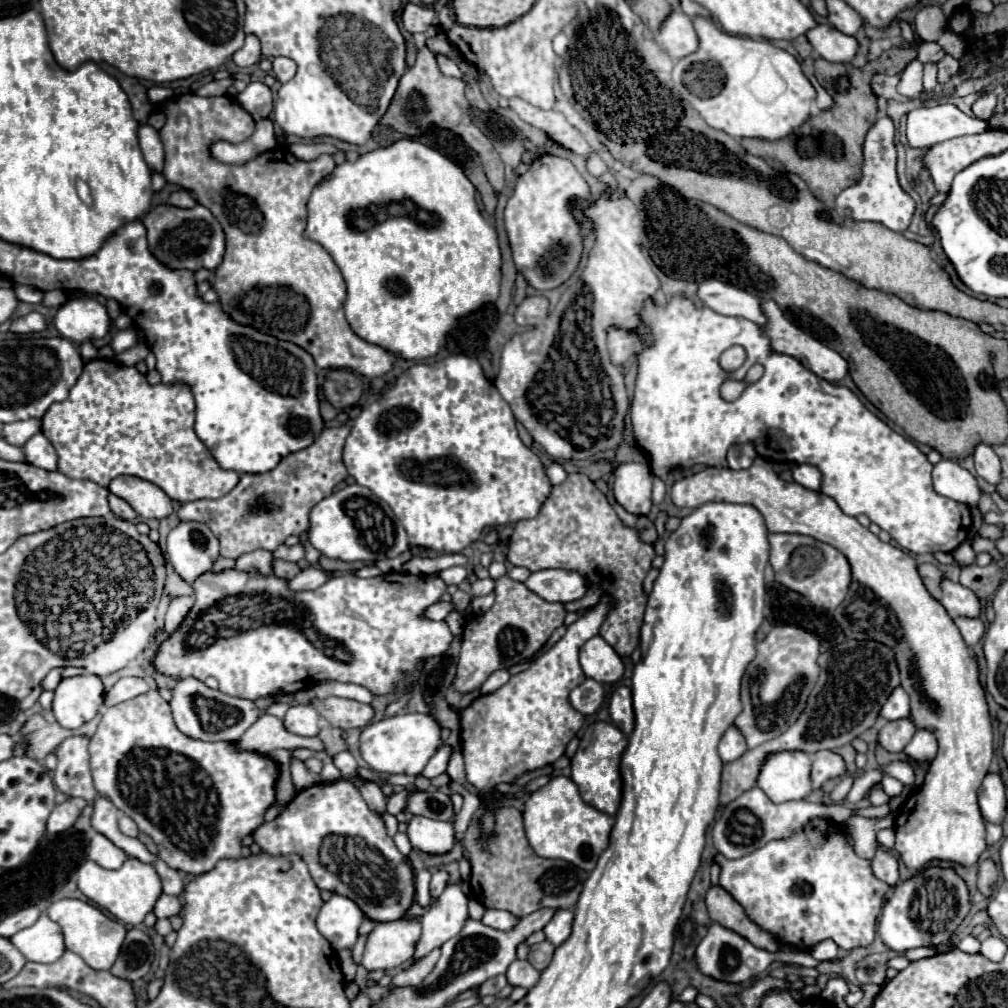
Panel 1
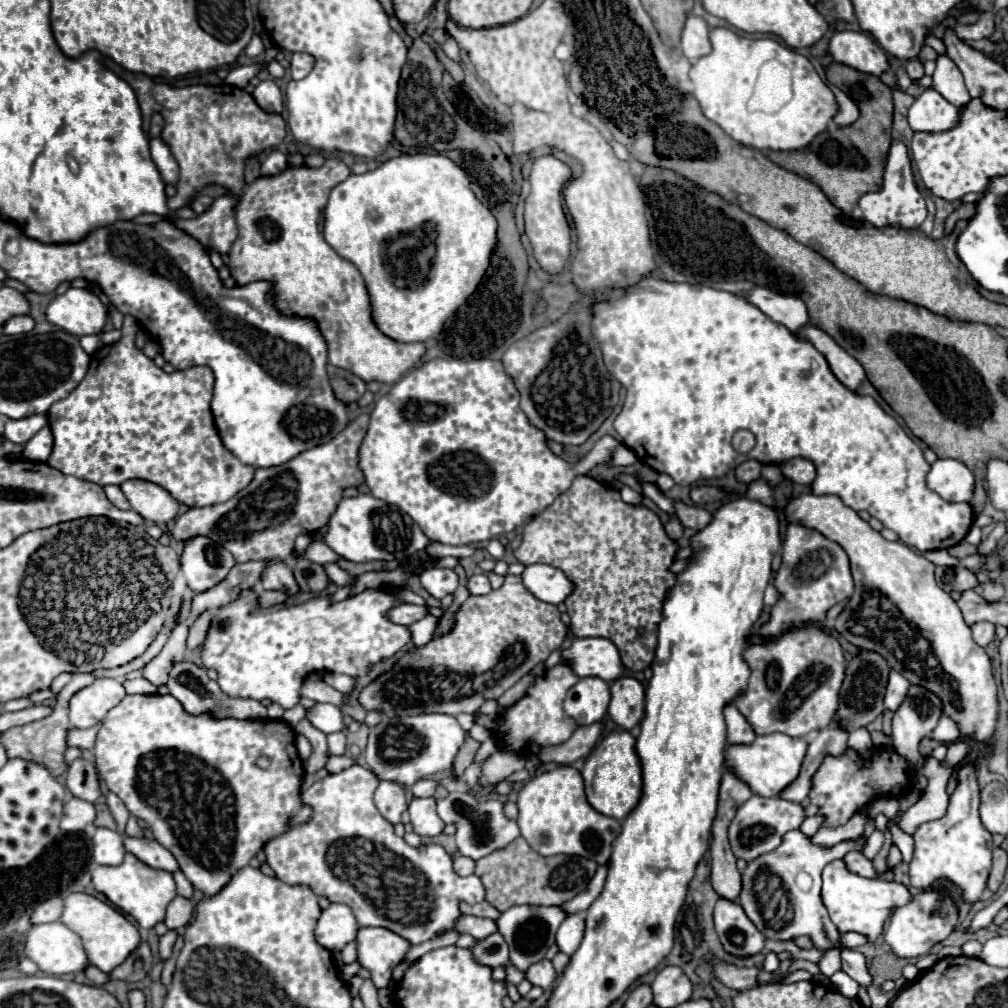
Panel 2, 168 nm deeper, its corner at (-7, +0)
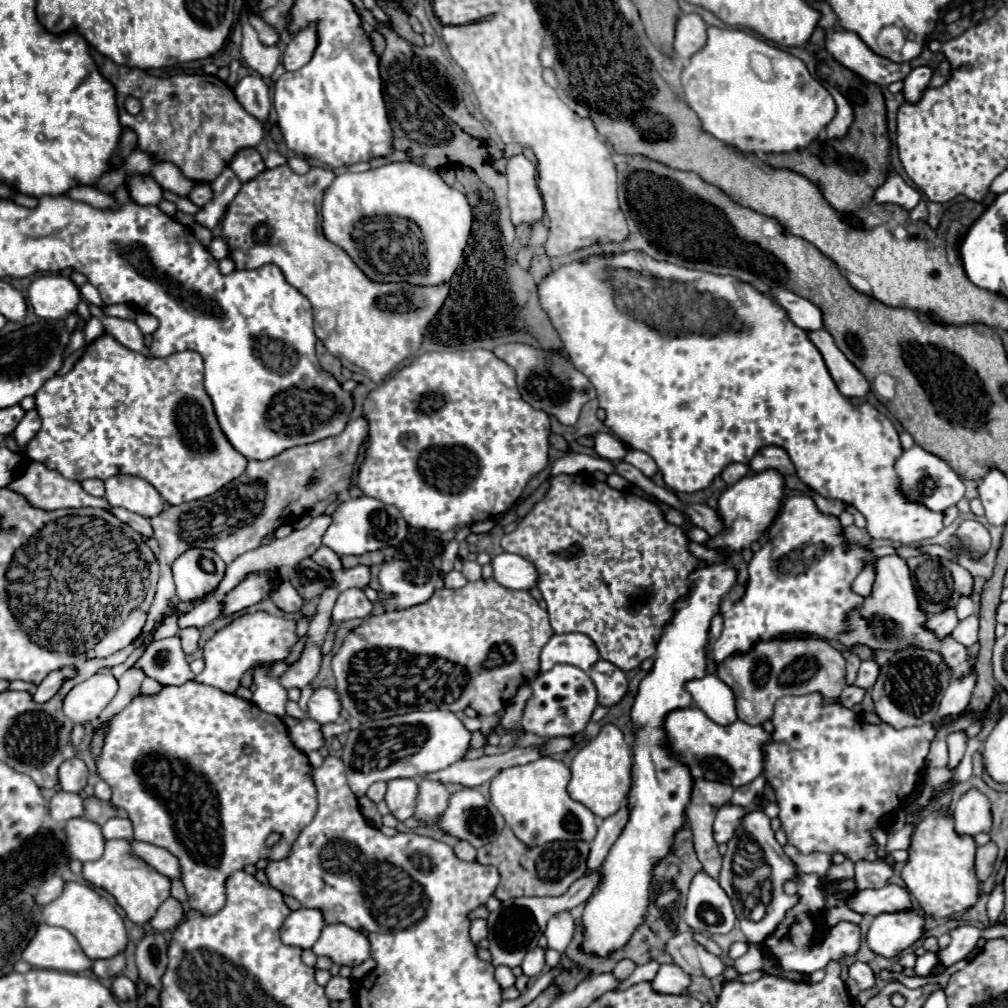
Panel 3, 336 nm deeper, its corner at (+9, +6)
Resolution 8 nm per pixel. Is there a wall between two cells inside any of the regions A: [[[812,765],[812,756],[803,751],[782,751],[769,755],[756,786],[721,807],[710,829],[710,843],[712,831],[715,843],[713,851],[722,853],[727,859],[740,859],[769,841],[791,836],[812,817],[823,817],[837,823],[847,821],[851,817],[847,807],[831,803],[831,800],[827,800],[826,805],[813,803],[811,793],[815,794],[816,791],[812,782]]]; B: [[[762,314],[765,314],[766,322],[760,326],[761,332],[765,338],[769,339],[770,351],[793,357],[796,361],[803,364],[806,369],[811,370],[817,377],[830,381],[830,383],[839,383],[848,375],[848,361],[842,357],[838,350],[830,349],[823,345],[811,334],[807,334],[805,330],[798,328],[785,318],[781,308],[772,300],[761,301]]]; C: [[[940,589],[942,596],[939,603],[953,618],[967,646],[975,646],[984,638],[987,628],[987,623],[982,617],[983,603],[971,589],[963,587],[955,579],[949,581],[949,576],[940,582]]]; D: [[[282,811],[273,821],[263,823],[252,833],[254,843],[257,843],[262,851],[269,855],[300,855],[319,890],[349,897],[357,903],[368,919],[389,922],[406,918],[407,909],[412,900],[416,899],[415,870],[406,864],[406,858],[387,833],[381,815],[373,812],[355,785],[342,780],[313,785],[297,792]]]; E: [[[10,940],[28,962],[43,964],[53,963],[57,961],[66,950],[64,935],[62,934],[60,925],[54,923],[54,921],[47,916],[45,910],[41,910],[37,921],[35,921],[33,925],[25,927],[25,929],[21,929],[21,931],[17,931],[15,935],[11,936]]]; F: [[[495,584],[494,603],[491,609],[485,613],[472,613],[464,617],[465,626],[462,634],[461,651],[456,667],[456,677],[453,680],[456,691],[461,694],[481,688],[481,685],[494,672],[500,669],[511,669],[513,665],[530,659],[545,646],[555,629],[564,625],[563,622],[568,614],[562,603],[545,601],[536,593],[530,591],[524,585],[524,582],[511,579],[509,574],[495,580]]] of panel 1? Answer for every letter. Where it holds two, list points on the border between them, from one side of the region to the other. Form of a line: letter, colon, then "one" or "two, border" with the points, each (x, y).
A: two, border (756, 786), (776, 803), (811, 798)
B: one
C: two, border (981, 617), (961, 615), (954, 620)
D: one
E: one
F: one

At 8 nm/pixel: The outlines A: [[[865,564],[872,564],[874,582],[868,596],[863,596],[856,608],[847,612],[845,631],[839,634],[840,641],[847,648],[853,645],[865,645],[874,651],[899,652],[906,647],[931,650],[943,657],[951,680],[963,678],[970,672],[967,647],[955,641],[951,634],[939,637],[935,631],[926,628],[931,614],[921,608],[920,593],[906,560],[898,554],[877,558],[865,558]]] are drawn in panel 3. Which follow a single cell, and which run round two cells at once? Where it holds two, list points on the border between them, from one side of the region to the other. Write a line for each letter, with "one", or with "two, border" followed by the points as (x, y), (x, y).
A: one

